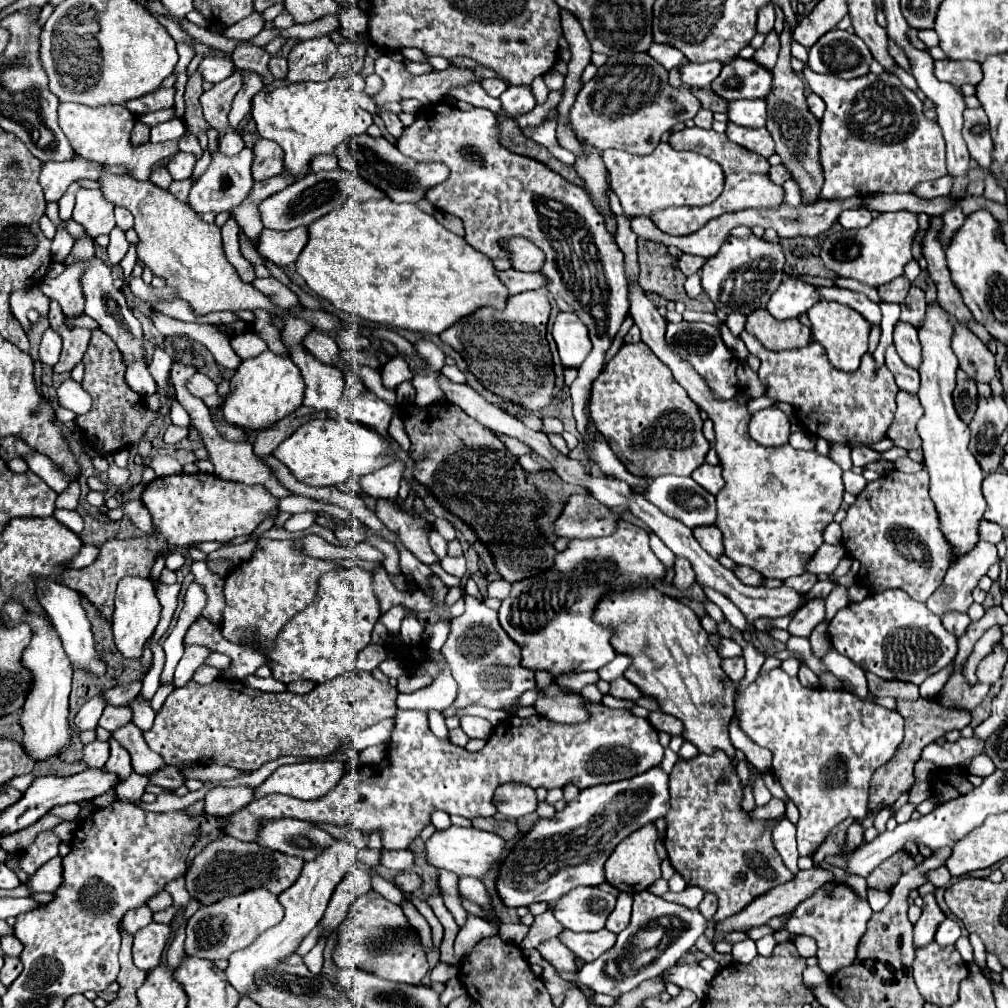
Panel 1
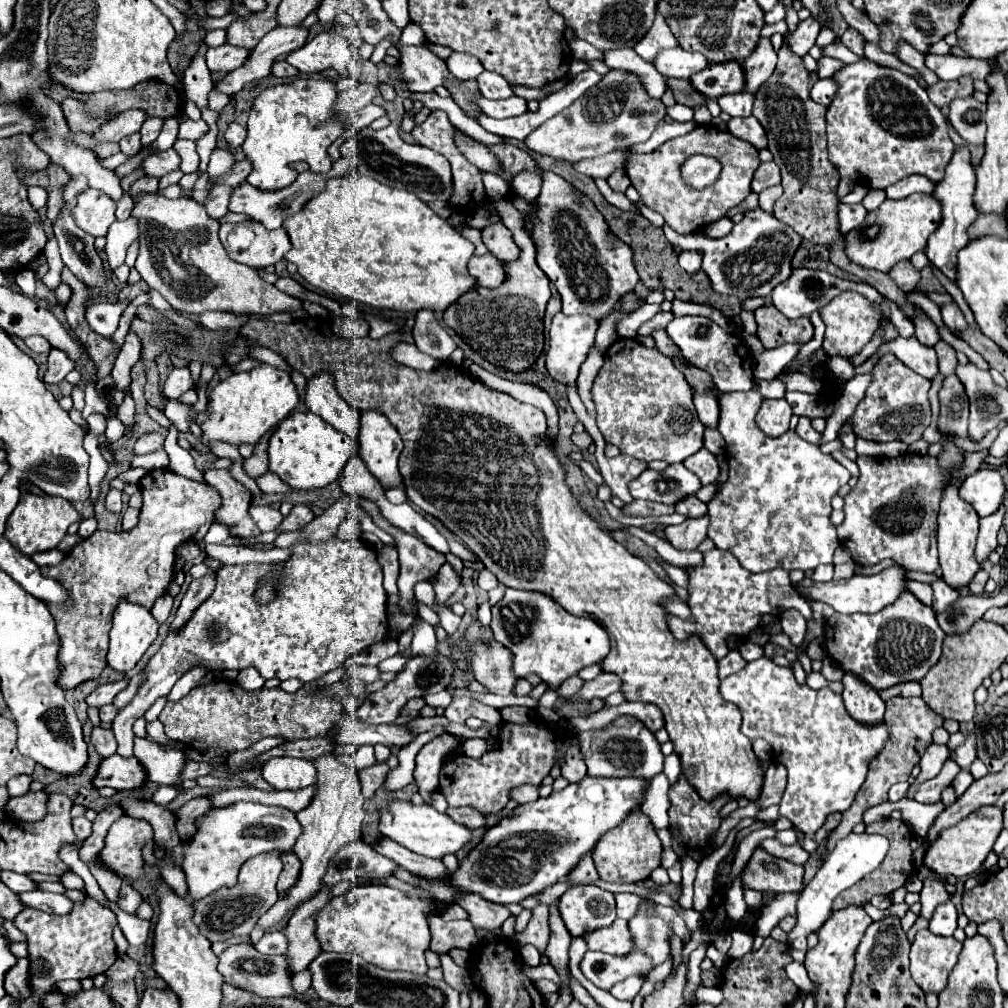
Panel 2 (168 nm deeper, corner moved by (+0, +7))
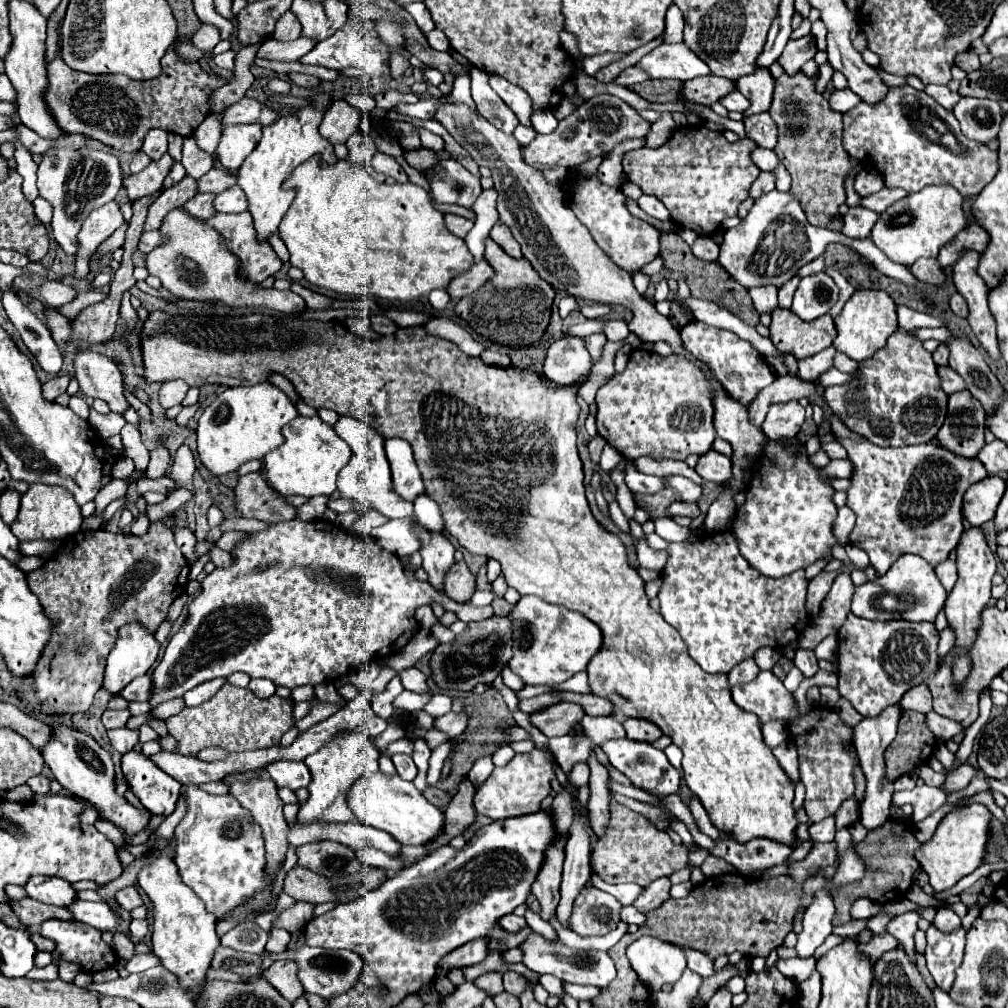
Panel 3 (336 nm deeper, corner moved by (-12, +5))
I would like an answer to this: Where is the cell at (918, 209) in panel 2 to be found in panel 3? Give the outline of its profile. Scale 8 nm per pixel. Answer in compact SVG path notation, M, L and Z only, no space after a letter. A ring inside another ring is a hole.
M950 185L924 187L922 191L906 195L884 211L878 217L870 237L878 249L900 265L912 265L920 257L936 257L940 247L950 243L968 225L962 203L964 197Z

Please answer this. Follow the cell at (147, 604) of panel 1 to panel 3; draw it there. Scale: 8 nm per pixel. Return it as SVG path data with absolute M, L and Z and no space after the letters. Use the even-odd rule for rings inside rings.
M126 623L118 633L116 647L108 655L102 689L118 695L132 679L148 673L158 651L160 645L156 643L154 633L148 633L138 623Z

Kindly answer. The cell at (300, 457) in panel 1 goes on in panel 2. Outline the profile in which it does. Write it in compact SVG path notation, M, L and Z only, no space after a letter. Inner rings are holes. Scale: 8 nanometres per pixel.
M298 411L290 417L286 417L274 435L270 437L270 469L276 473L282 481L292 485L294 489L320 489L338 479L344 465L352 457L354 441L346 437L344 433L338 433L338 429L332 429L332 425L326 425L318 415L310 411Z

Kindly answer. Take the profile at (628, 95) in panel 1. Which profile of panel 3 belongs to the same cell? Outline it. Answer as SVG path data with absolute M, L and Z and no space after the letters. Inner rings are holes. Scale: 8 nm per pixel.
M596 95L584 101L570 117L560 121L554 133L550 135L536 135L536 139L522 147L522 159L534 169L554 169L554 167L576 167L578 163L588 161L590 157L604 155L612 151L620 141L646 137L650 123L644 121L636 109L614 95Z

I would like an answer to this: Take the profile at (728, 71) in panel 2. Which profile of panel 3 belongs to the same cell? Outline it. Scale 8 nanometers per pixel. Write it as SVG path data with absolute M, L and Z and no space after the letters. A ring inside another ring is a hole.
M706 75L698 79L690 79L682 87L682 101L688 103L698 103L698 105L712 105L720 101L724 95L736 89L736 83L724 77L716 75Z

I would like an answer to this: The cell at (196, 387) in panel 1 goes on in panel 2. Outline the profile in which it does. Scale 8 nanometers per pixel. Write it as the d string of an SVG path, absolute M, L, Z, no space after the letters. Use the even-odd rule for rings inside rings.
M180 367L180 369L174 369L168 375L166 385L164 385L164 395L168 399L172 399L172 397L178 399L188 389L194 389L194 381L192 381L192 375L190 375L190 369L188 367Z

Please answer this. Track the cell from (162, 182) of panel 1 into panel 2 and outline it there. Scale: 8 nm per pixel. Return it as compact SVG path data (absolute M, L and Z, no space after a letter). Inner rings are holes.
M142 177L134 183L134 195L136 193L150 193L150 191L158 191L158 177Z

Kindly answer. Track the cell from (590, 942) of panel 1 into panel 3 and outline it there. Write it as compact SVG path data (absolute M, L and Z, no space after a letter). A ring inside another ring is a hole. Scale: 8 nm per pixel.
M640 937L626 953L640 981L654 991L658 991L664 983L676 983L686 969L684 953L678 947L654 937Z

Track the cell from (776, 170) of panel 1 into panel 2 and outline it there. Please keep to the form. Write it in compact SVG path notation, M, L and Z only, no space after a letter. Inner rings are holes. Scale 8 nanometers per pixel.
M768 161L768 163L760 163L758 171L754 173L754 181L752 181L752 191L760 193L764 191L766 187L772 187L772 185L778 185L780 183L780 169L774 161Z

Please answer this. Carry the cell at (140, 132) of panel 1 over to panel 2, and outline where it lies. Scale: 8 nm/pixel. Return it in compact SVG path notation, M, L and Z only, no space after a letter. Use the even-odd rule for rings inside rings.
M134 133L134 135L130 135L130 137L124 137L122 141L120 141L120 149L122 149L122 153L124 155L136 155L140 149L142 149L142 143L140 143L140 133Z

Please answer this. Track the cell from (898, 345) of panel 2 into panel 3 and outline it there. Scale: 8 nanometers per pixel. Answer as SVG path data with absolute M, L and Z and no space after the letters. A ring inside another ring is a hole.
M940 367L940 369L938 369L938 375L940 375L940 381L942 381L942 389L944 389L948 395L966 389L962 377L960 377L956 371L952 371L950 367Z

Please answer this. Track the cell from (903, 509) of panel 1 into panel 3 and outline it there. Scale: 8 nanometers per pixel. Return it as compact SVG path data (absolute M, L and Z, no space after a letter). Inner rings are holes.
M842 437L836 441L848 451L852 463L846 505L856 513L856 525L850 543L868 553L876 575L882 577L904 553L920 555L932 567L944 561L958 545L964 529L962 497L966 489L988 475L982 463L976 457L958 457L934 443L882 449L870 441Z

